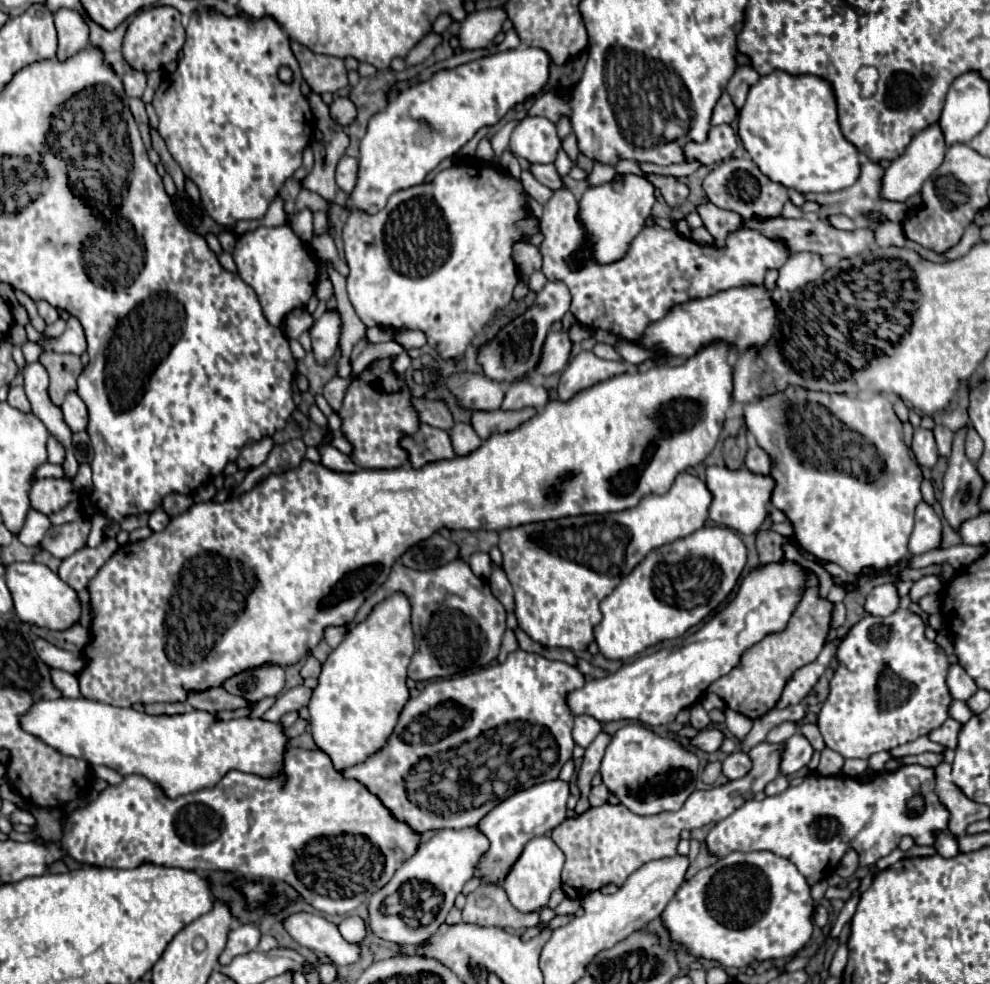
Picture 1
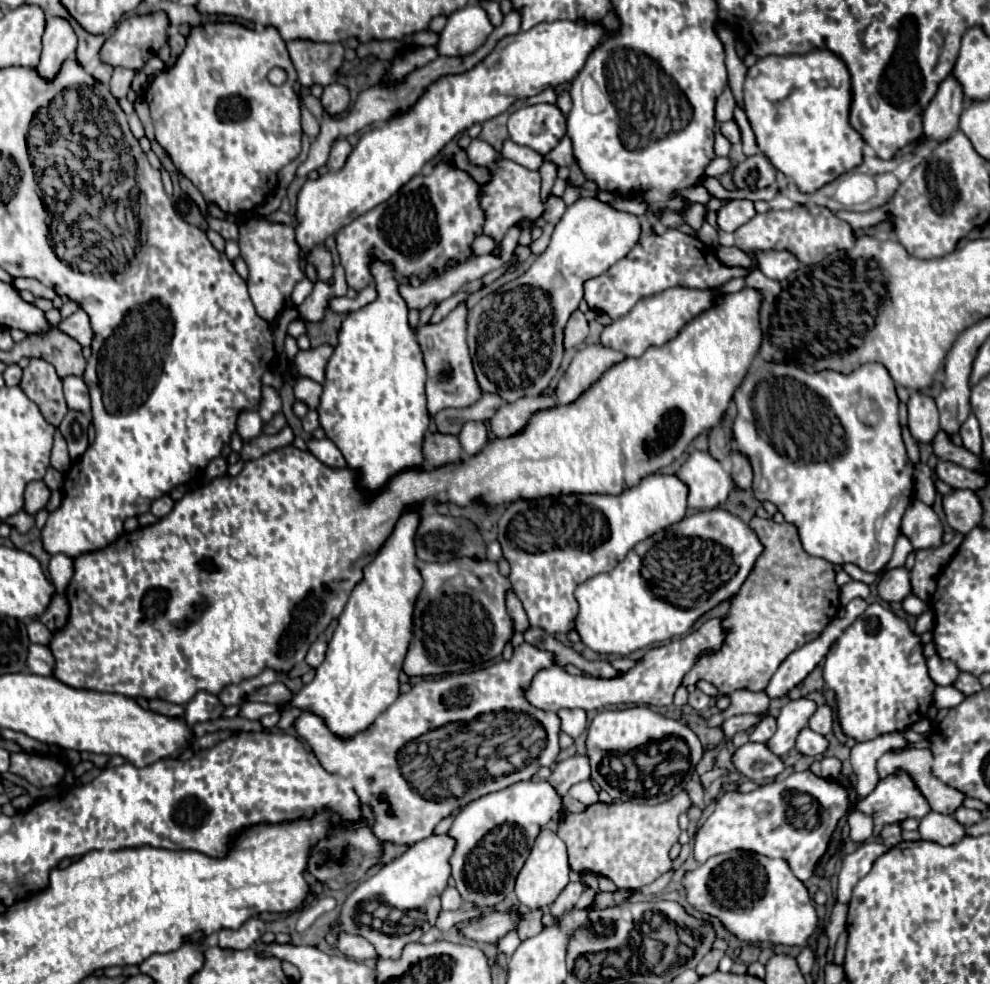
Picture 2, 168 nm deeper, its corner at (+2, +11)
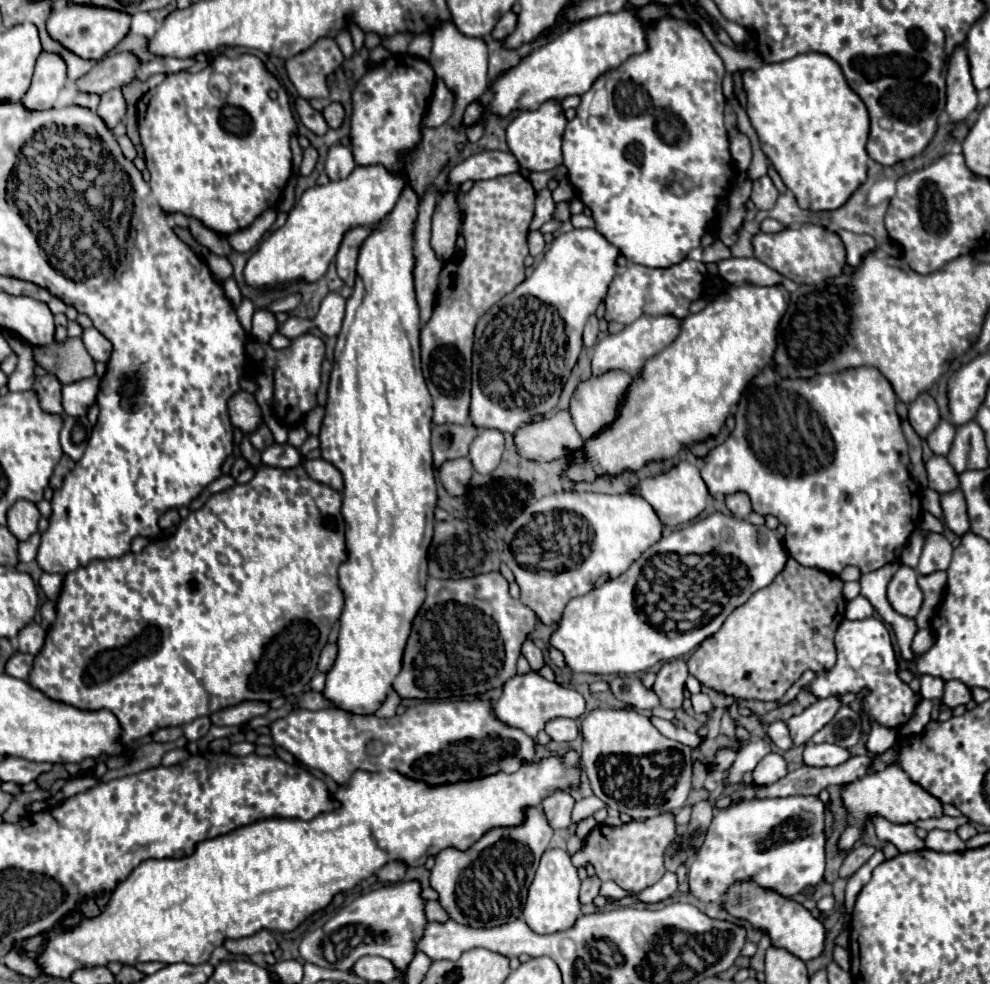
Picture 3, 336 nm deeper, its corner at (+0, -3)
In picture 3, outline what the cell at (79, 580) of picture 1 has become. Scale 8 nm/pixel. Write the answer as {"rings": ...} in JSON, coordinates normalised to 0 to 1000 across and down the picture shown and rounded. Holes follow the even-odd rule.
{"rings":[[[42,583],[40,587],[40,598],[44,600],[44,604],[57,612],[59,606],[61,606],[61,600],[63,600],[63,591],[65,591],[65,585],[63,583]]]}

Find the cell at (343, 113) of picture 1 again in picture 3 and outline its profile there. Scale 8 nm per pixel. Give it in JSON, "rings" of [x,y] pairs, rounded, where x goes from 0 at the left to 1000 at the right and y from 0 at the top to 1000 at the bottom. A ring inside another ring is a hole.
{"rings":[[[343,104],[329,106],[329,110],[325,112],[325,116],[327,116],[327,120],[329,120],[329,124],[331,124],[333,130],[343,130],[345,124],[347,124],[347,118],[349,118]]]}

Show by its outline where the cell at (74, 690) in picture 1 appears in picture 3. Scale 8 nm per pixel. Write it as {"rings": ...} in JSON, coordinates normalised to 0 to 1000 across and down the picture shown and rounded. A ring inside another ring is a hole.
{"rings":[[[18,663],[8,673],[8,685],[14,687],[14,689],[20,689],[20,691],[28,691],[28,687],[32,683],[32,677],[34,677],[34,667],[28,667],[28,665]]]}

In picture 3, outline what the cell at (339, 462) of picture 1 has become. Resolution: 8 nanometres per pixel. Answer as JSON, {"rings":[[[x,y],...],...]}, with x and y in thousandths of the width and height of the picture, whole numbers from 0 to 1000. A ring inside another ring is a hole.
{"rings":[[[319,465],[319,467],[309,467],[307,470],[309,480],[323,492],[331,492],[333,496],[339,496],[341,500],[345,498],[345,482],[339,474],[335,474],[331,467],[327,465]]]}

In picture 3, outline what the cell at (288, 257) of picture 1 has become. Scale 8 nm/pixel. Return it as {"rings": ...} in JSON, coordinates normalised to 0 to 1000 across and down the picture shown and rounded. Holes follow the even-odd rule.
{"rings":[[[261,313],[257,317],[257,323],[255,323],[255,335],[253,335],[255,343],[261,346],[261,348],[271,350],[279,335],[281,335],[279,321],[271,313]]]}

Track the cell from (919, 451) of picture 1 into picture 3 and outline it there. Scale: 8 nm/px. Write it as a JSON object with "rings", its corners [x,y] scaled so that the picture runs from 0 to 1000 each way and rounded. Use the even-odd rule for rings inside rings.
{"rings":[[[931,398],[921,411],[919,411],[919,421],[917,429],[925,437],[925,441],[935,447],[937,441],[949,431],[949,421],[943,404],[937,398]]]}

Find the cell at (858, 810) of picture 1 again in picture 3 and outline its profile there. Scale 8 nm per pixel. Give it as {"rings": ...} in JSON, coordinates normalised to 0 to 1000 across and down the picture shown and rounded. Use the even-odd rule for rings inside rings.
{"rings":[[[794,809],[794,811],[762,811],[741,817],[733,825],[721,829],[713,854],[697,880],[697,907],[711,917],[725,917],[735,898],[752,892],[764,894],[768,900],[782,902],[792,911],[804,911],[814,900],[826,900],[834,884],[834,821],[826,809]]]}

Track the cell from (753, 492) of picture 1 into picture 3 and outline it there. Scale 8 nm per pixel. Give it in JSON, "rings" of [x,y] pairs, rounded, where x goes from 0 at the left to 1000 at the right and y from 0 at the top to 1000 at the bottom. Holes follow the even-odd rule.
{"rings":[[[687,470],[683,476],[679,476],[673,482],[667,482],[663,486],[651,486],[640,502],[651,504],[659,516],[663,516],[663,522],[667,524],[669,533],[673,535],[683,535],[683,533],[693,533],[699,530],[705,522],[713,518],[713,512],[717,508],[717,500],[713,490],[707,484],[707,476],[697,472],[697,470]]]}

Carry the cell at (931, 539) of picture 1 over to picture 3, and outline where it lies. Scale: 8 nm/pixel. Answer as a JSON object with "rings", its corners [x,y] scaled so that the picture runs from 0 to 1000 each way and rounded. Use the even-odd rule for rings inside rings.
{"rings":[[[937,541],[933,547],[933,557],[927,573],[929,583],[939,583],[945,579],[956,579],[962,569],[962,553],[945,541]]]}

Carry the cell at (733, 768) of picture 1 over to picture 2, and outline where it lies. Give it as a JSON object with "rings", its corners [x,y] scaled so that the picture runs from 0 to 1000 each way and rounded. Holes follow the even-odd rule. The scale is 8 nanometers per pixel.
{"rings":[[[756,754],[749,760],[745,760],[739,768],[739,774],[745,780],[745,785],[749,785],[754,791],[766,797],[782,793],[792,783],[792,774],[774,756],[762,754]]]}

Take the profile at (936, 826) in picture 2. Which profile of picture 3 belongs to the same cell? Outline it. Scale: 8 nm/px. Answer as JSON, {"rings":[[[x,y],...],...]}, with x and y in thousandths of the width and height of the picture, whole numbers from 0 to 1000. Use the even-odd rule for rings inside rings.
{"rings":[[[941,843],[935,850],[935,862],[943,866],[972,866],[976,858],[970,854],[966,846],[954,846],[954,843]]]}

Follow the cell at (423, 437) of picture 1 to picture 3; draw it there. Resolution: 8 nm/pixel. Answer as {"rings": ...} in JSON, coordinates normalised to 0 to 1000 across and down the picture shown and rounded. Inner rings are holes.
{"rings":[[[473,465],[451,467],[444,474],[442,484],[444,484],[444,490],[455,504],[465,504],[469,500],[469,496],[473,494],[473,488],[477,484],[477,472]]]}

